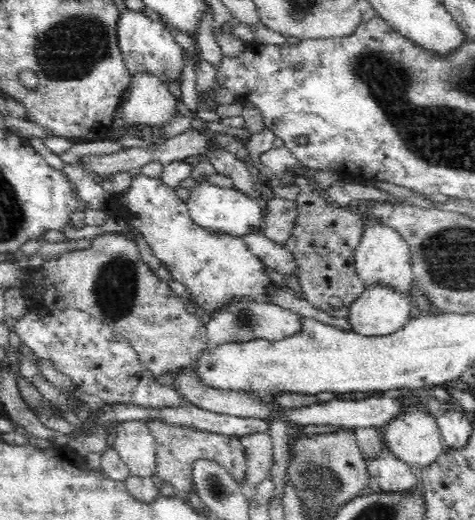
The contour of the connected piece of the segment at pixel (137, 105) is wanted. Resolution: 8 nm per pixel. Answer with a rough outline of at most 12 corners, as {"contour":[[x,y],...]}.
{"contour":[[148,71],[131,77],[111,130],[154,132],[177,112],[168,85]]}

